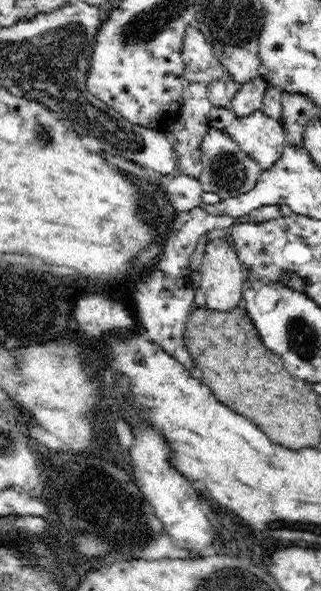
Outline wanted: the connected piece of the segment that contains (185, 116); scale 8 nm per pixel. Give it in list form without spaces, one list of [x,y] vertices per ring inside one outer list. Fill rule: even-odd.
[[[189,83],[185,88],[182,108],[177,121],[170,125],[167,133],[172,139],[173,149],[179,164],[179,174],[197,177],[203,168],[201,161],[201,142],[210,128],[210,110],[212,103],[208,99],[207,83]]]

